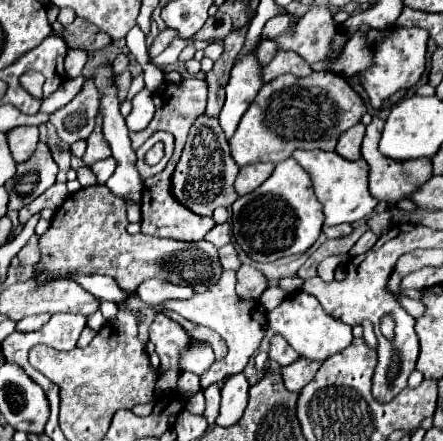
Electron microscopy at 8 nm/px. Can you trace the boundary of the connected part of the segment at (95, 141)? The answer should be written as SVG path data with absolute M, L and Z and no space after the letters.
M99 113L99 115L97 115L97 125L95 125L93 133L91 133L89 139L87 139L87 151L85 151L85 155L81 157L87 167L91 167L91 165L93 165L95 161L99 161L99 159L111 157L111 147L109 147L107 139L103 137L101 127L103 127L103 115Z

